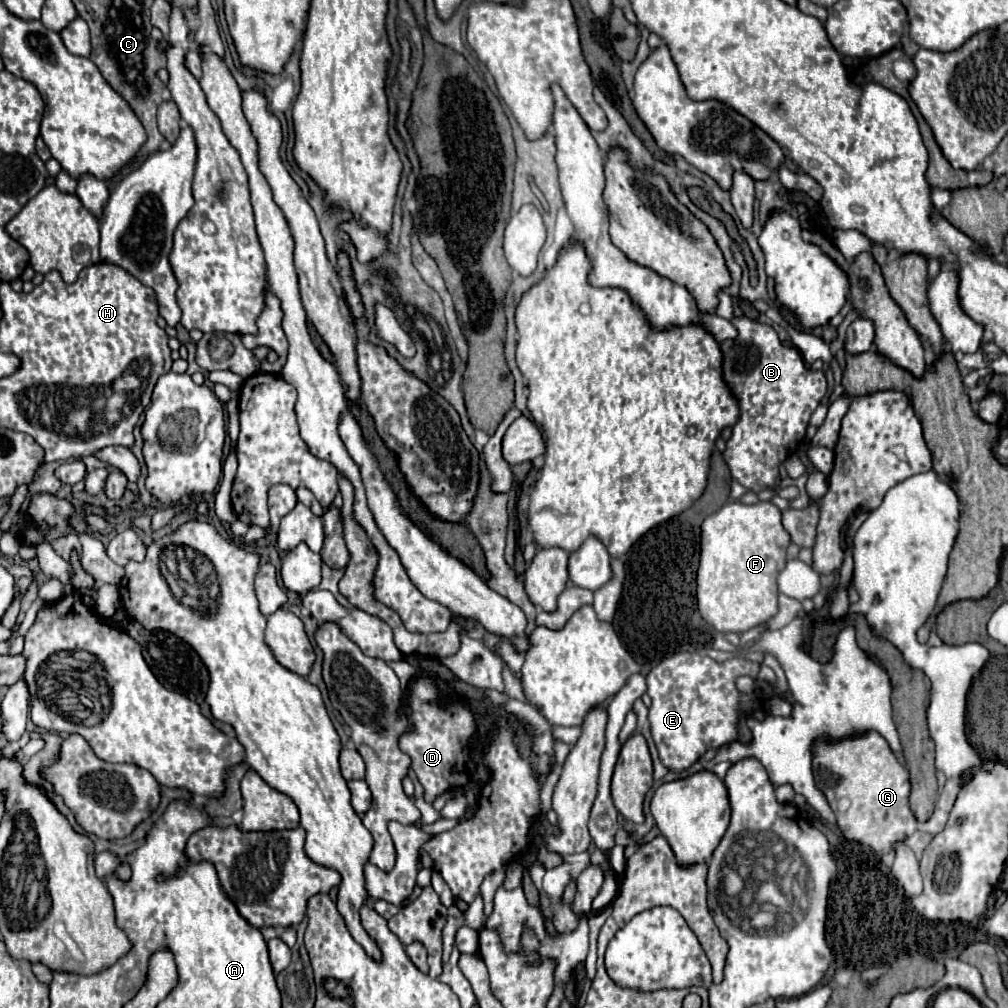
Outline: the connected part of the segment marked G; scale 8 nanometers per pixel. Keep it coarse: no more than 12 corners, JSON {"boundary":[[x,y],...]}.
{"boundary":[[876,731],[818,741],[842,835],[890,853],[920,825],[908,771]]}

